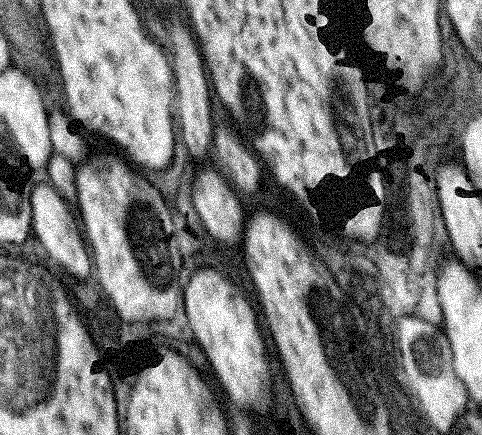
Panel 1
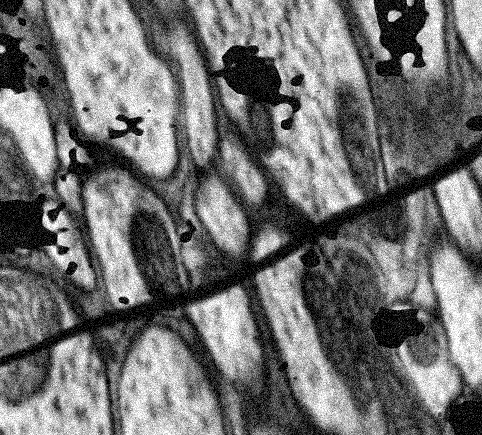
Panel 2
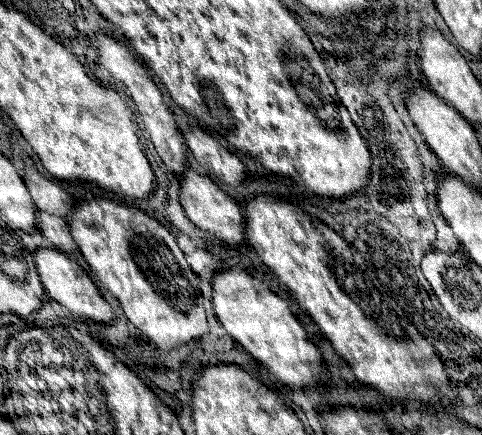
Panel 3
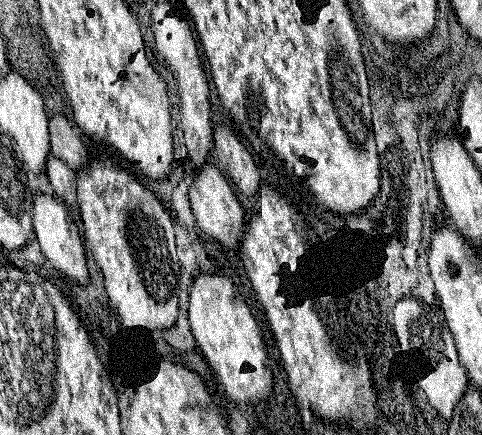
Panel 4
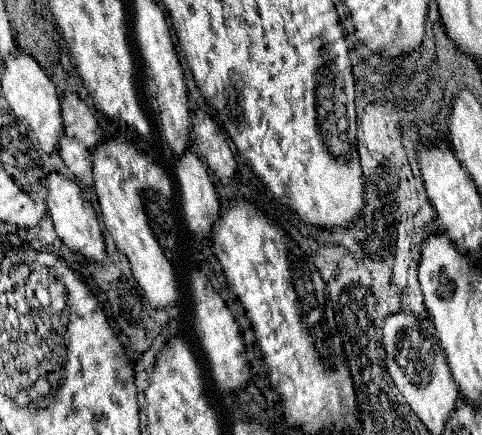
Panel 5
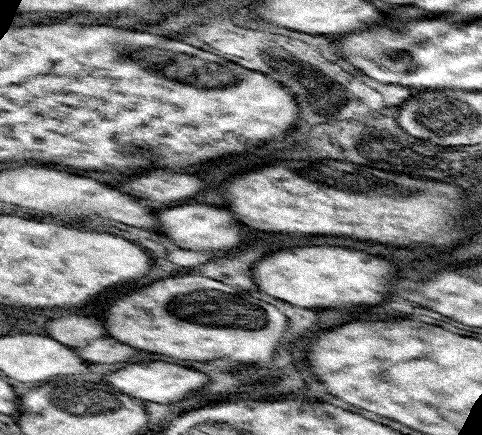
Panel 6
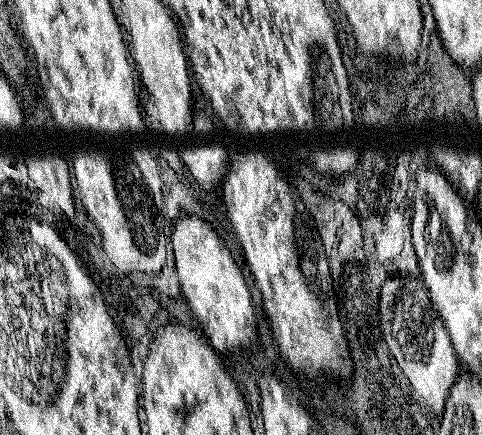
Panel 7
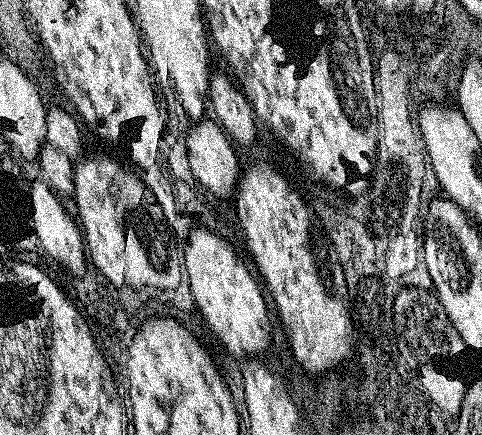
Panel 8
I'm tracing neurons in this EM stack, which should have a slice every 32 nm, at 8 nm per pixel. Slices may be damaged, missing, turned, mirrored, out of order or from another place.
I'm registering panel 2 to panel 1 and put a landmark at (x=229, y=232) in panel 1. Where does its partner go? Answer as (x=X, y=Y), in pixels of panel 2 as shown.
(x=235, y=246)

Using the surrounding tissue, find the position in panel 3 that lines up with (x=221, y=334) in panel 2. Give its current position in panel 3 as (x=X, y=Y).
(x=275, y=351)

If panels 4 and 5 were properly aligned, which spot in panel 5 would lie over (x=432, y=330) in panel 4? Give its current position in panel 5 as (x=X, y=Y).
(x=422, y=346)

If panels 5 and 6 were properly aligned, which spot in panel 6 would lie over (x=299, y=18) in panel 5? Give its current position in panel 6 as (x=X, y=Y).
(x=94, y=63)

